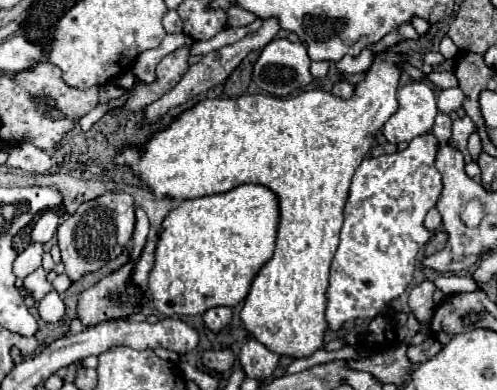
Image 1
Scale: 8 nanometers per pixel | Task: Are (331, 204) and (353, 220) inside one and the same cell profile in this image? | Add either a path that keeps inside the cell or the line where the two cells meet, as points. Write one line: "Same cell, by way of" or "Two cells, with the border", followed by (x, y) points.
Two cells, with the border (326, 295), (329, 285), (330, 265), (339, 245), (339, 236), (344, 220), (344, 207), (348, 200), (352, 177), (360, 163), (370, 155)

